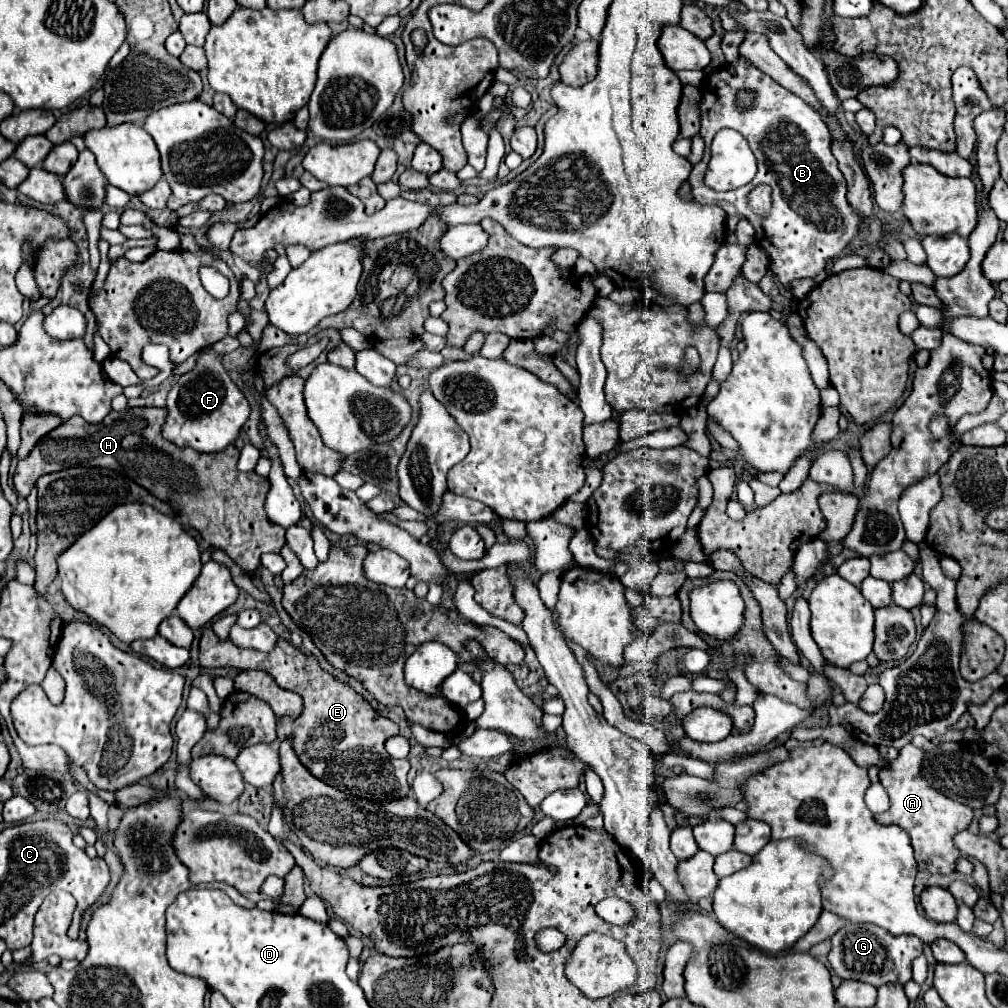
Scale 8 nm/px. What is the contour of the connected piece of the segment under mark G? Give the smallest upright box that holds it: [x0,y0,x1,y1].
[827,925,923,987]

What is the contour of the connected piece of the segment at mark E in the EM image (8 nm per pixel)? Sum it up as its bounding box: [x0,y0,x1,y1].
[199,629,409,801]

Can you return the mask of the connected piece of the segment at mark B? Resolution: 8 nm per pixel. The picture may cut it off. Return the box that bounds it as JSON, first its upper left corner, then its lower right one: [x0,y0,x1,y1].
[689,57,863,291]

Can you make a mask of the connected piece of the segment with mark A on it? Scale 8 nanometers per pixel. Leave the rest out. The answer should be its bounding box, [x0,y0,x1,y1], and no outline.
[875,743,973,875]

